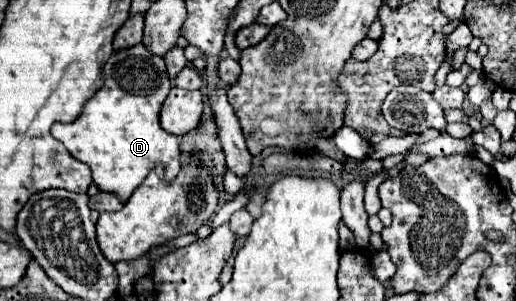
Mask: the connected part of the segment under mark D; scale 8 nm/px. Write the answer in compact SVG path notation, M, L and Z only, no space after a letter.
M142 43L118 51L104 65L104 87L86 103L74 123L52 125L52 135L64 143L72 157L92 169L98 191L114 193L126 203L152 167L164 165L166 181L180 171L180 139L160 127L160 107L170 89L164 59L148 53Z

